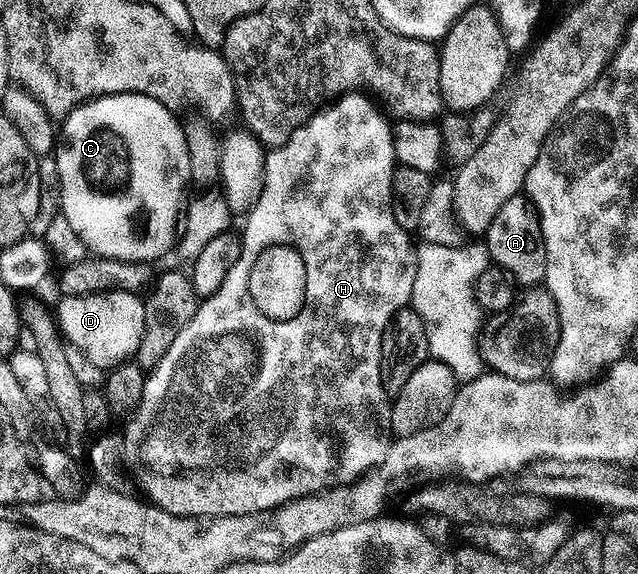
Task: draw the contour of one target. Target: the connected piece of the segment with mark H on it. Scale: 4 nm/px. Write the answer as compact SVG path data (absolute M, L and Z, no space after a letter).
M350 93L342 95L340 99L324 106L317 114L312 115L303 126L295 129L291 137L283 145L272 148L265 157L265 180L261 196L257 198L257 204L247 212L249 219L245 223L245 231L241 235L241 252L239 261L231 268L231 273L227 273L227 281L219 285L219 289L210 299L204 300L198 306L195 317L187 321L187 325L179 332L179 337L175 337L171 349L163 353L163 361L148 372L145 377L145 388L143 389L143 401L139 401L137 410L133 412L129 423L123 427L125 436L125 446L130 452L137 454L137 459L150 471L153 476L149 479L145 491L150 495L156 506L163 508L167 513L172 515L191 515L194 517L212 517L214 515L250 515L260 511L272 511L274 507L282 507L284 503L290 503L292 499L302 499L308 495L315 495L329 490L330 487L343 487L346 483L353 483L360 479L366 471L373 470L383 461L383 457L389 451L391 442L391 432L389 429L389 408L391 406L391 396L383 389L381 380L381 342L385 336L385 328L389 326L389 320L401 307L410 306L413 298L413 286L415 285L415 269L417 268L417 253L415 243L412 243L410 232L403 230L399 221L395 221L393 216L393 194L391 193L391 177L395 160L393 158L393 129L390 120L383 114L382 108L368 94Z

